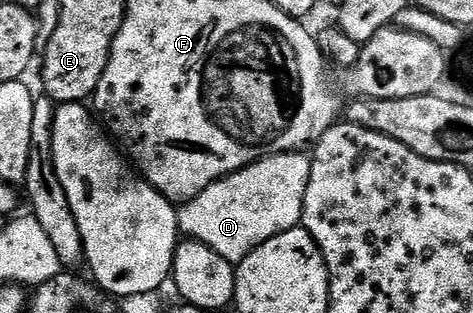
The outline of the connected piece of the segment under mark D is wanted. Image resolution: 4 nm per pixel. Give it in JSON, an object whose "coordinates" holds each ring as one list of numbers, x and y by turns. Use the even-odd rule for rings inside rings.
{"coordinates":[[301,151,277,153,273,157,256,161,253,165,239,170,238,173,232,173,229,177,221,177,215,183,211,183,211,187,203,190,198,197,184,202,177,209,178,230,188,240,198,241,211,247,211,251,223,255,223,259,240,263,243,259,247,259,247,255,251,255,251,251,255,251,255,247,267,243,267,239,301,225,303,199,311,175,309,163,310,158]]}

